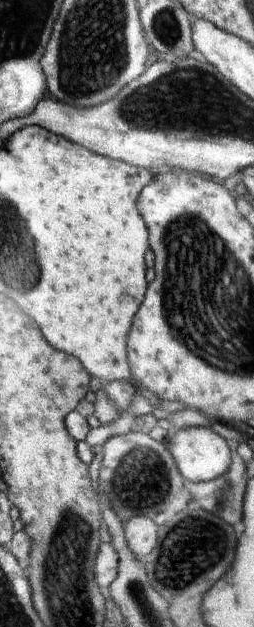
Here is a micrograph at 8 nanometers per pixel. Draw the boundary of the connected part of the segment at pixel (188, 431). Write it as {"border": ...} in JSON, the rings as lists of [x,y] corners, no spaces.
{"border":[[[188,427],[174,430],[167,444],[178,473],[185,481],[209,482],[226,473],[232,463],[232,447],[209,427]]]}

